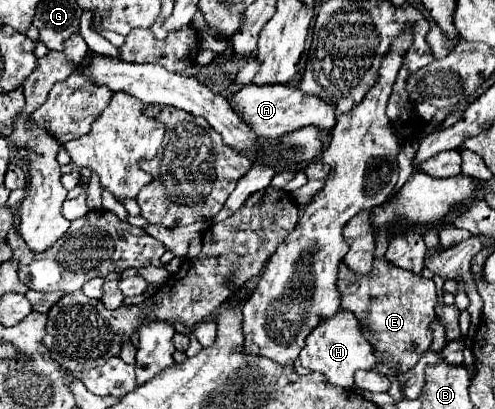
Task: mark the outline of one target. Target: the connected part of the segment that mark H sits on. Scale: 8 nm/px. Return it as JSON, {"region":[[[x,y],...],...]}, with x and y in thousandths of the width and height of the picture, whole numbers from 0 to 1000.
{"region":[[[681,760],[677,775],[657,780],[653,790],[644,790],[628,819],[616,834],[616,848],[608,853],[608,892],[624,907],[640,907],[657,922],[661,936],[677,941],[677,946],[693,946],[693,951],[717,951],[717,932],[713,932],[713,912],[721,902],[754,902],[758,892],[758,868],[754,868],[754,848],[749,839],[737,829],[733,804],[721,785],[717,770],[697,765],[697,760]]]}

